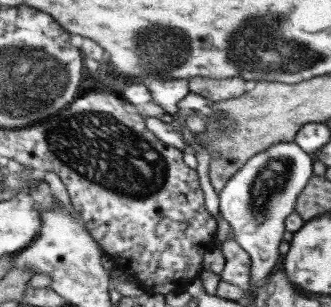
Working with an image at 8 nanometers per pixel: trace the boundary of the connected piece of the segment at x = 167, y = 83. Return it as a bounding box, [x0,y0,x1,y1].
[142,77,189,115]

